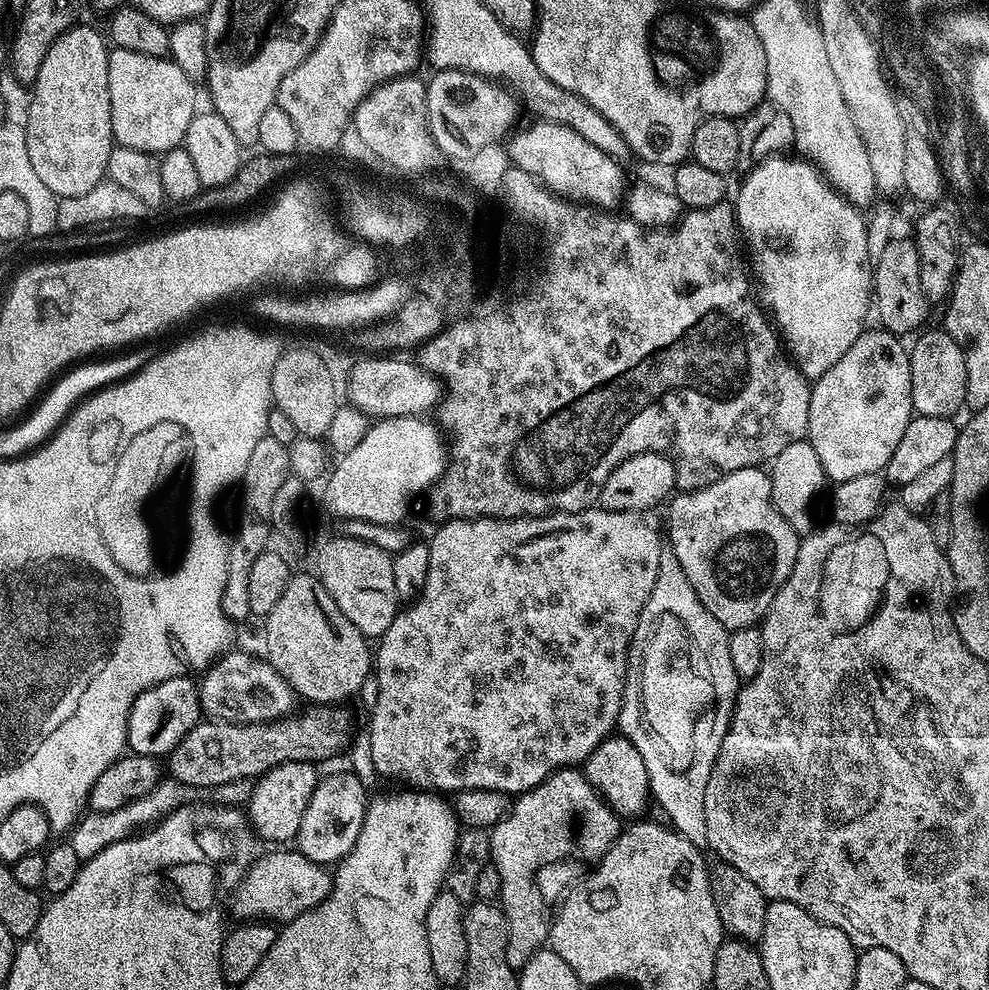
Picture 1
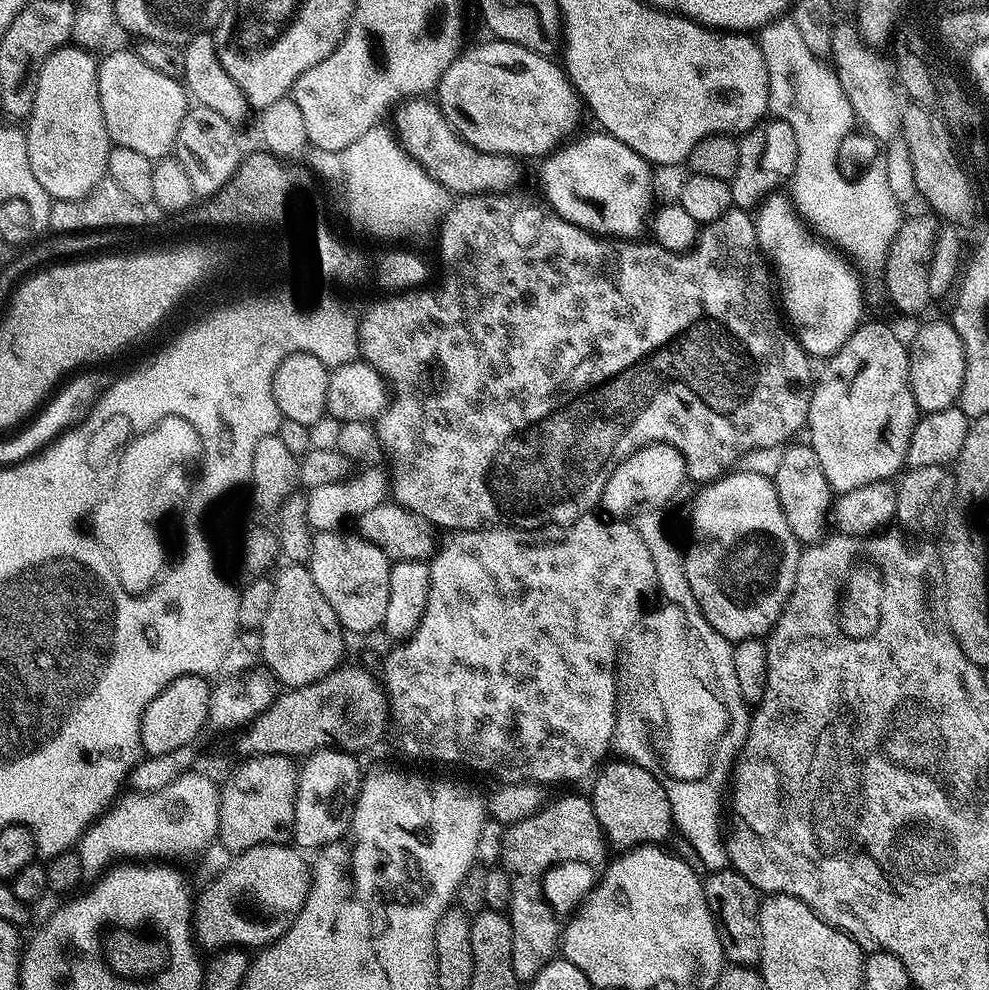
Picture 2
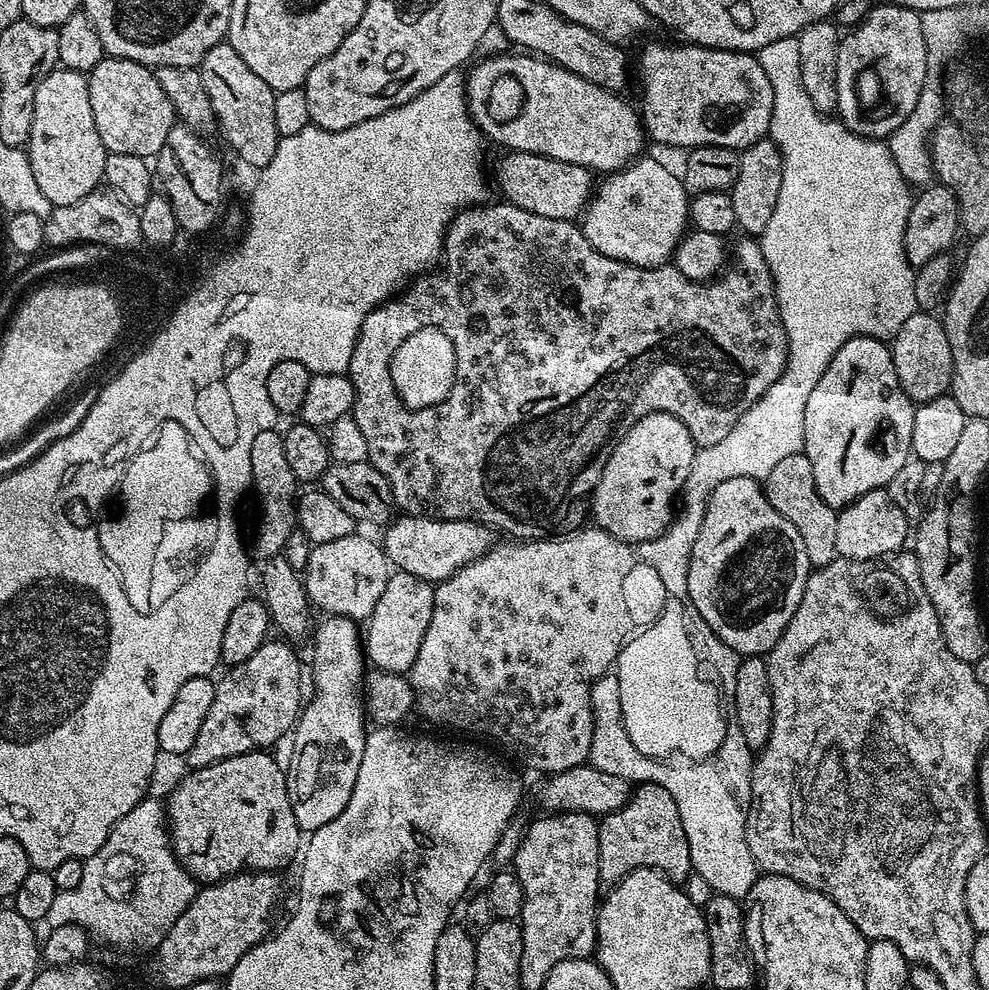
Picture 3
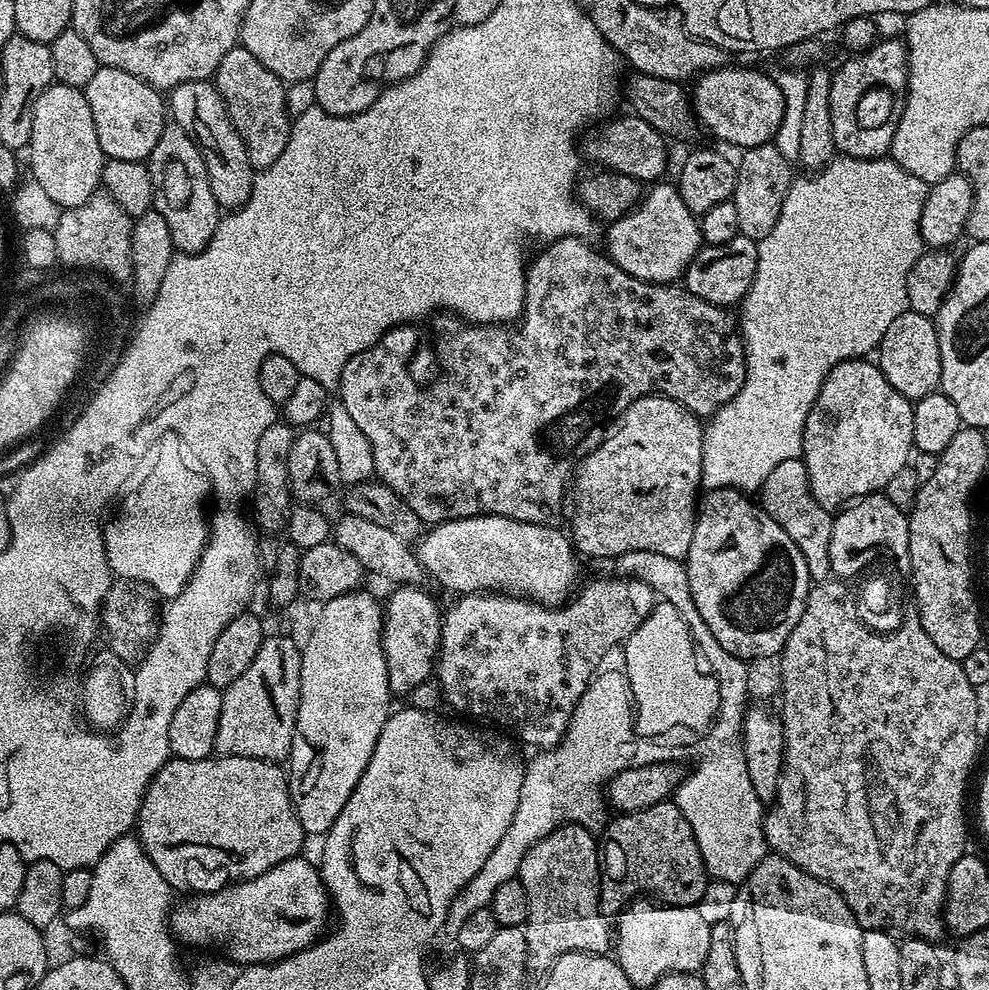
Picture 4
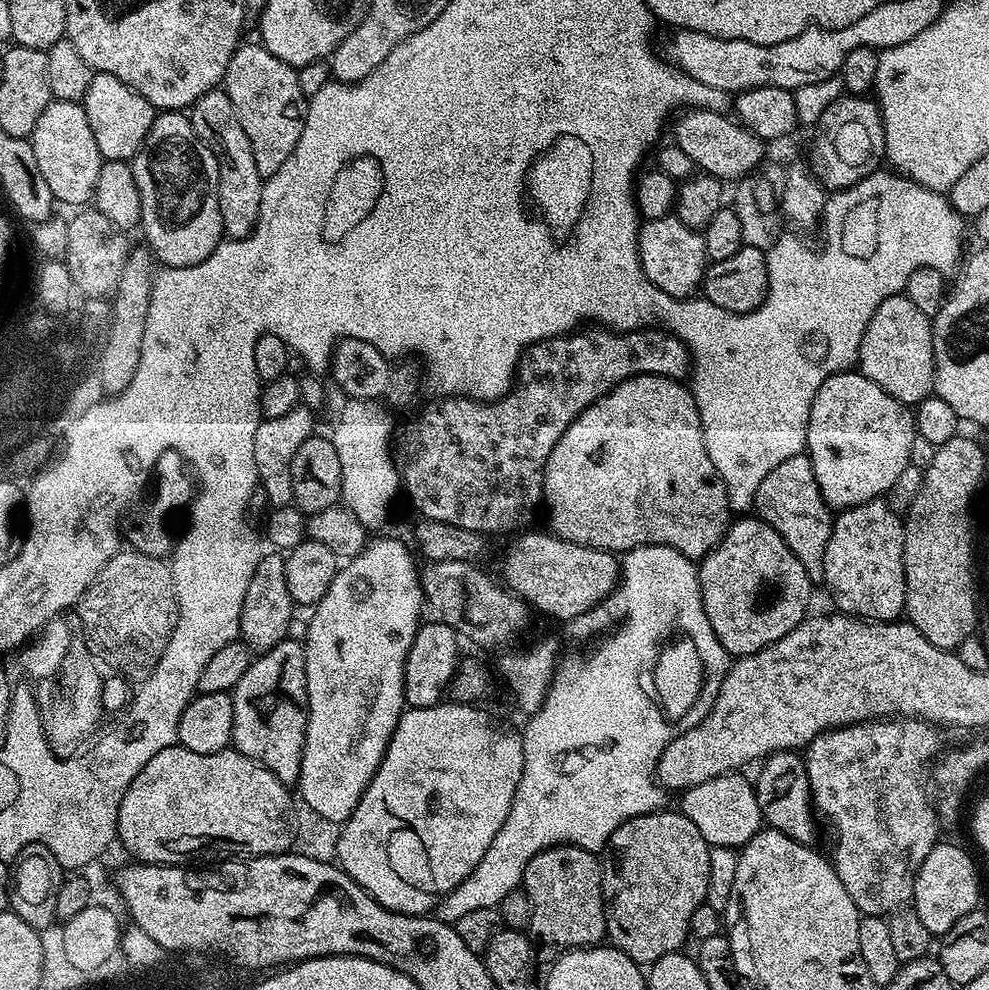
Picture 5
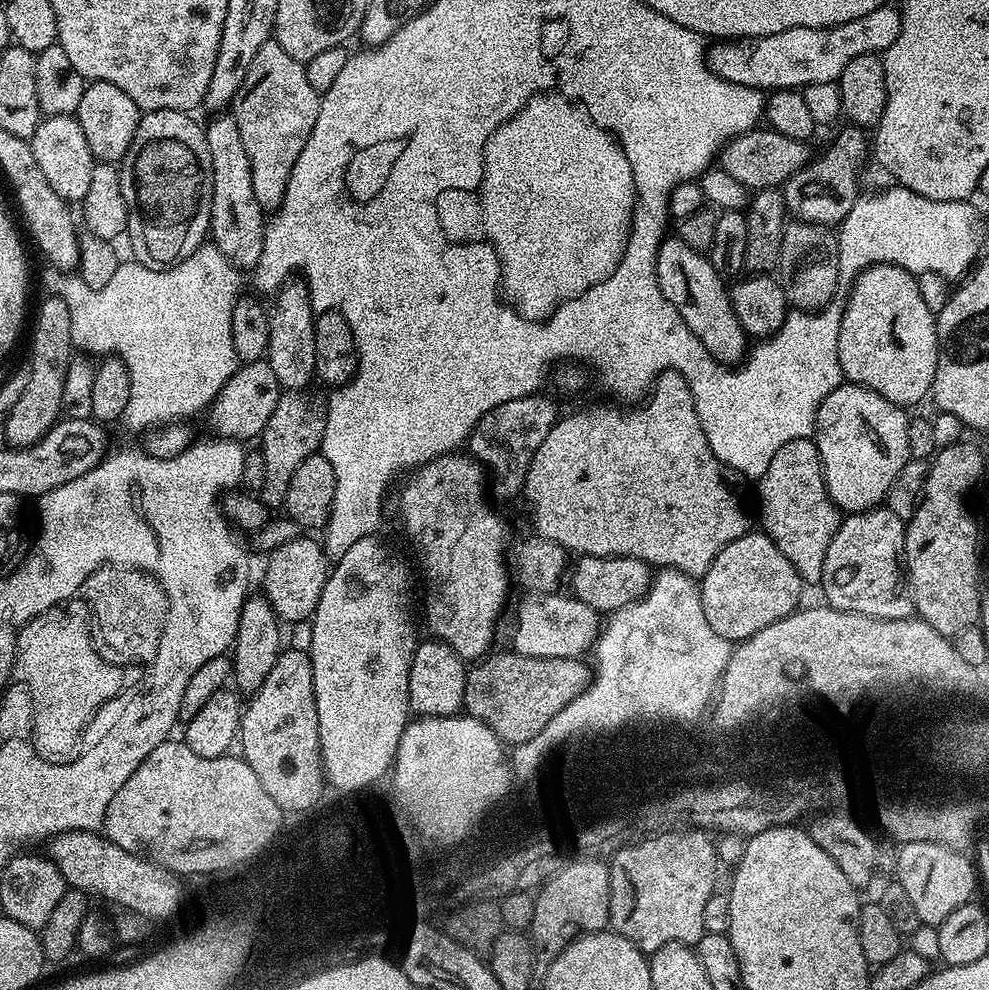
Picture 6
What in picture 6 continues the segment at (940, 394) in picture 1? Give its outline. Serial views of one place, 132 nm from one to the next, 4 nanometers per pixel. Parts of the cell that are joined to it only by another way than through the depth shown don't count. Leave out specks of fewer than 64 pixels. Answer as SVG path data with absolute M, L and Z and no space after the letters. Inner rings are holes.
M875 264L872 268L867 268L865 272L860 273L855 280L851 281L850 288L852 288L852 293L849 294L848 301L843 301L840 313L840 329L838 330L838 362L844 371L843 379L854 384L860 384L863 388L874 390L878 394L882 394L882 398L886 398L890 402L901 406L916 404L923 396L925 399L932 390L936 363L941 360L940 343L936 337L936 316L930 310L926 310L926 302L922 302L922 294L918 294L916 276L904 268L899 268L897 264Z

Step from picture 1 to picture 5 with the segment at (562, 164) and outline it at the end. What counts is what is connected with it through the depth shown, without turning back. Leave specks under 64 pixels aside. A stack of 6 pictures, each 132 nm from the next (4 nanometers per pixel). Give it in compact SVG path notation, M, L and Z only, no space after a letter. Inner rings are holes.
M674 214L644 220L636 238L642 270L658 290L677 298L688 298L692 291L701 287L704 270L709 263L704 249L703 235L697 229L686 226Z

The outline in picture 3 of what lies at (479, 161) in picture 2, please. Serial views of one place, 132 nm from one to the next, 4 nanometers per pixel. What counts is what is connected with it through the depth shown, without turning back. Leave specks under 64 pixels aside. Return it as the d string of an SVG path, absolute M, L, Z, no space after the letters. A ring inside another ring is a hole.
M529 152L503 153L505 156L496 164L496 184L505 201L522 210L530 210L530 214L542 214L542 218L558 218L559 220L575 221L587 208L589 200L594 195L594 173L591 168L574 166L570 162L558 162L549 156L539 156Z

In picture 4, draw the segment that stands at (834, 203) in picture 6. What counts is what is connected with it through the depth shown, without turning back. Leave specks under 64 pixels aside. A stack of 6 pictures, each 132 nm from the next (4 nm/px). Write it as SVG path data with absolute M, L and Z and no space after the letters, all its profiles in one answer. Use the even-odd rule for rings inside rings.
M877 39L875 46L865 52L847 57L848 61L832 72L830 86L830 119L834 125L837 153L853 160L875 160L889 155L894 130L902 118L904 100L908 96L908 49L903 39Z

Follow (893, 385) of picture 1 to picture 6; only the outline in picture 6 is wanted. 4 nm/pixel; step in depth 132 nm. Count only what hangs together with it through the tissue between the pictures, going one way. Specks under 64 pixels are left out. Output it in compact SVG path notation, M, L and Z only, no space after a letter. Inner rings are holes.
M842 382L834 391L826 394L826 398L820 403L814 439L824 467L826 490L841 513L865 512L867 508L885 503L890 482L894 482L898 470L902 470L902 466L910 458L906 438L910 416L904 412L907 411L901 405L882 398L882 394L851 382Z

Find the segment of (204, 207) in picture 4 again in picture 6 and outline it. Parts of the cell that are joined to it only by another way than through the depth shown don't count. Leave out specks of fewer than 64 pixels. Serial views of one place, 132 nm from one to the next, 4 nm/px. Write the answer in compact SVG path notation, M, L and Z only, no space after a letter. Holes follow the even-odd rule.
M174 110L144 112L134 142L118 164L128 211L126 236L132 239L131 259L155 272L190 258L210 236L214 182L210 146L206 146L204 128L192 119L189 113Z

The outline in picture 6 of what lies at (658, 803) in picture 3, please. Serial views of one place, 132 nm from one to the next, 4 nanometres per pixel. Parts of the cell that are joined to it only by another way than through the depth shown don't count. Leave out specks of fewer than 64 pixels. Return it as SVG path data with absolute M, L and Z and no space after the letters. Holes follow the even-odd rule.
M671 831L646 836L610 857L611 931L651 954L670 942L694 946L704 937L702 913L718 877L716 846L705 831Z

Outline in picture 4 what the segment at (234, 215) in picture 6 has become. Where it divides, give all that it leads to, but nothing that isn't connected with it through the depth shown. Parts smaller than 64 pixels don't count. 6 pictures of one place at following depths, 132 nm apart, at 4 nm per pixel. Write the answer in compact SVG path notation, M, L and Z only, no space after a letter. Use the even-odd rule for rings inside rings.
M211 79L182 82L177 88L167 93L166 108L170 113L171 123L181 128L199 146L202 158L206 162L206 174L210 178L210 194L214 194L217 205L224 210L235 210L243 206L252 193L254 169L246 154L246 146L230 118L226 102L216 89L215 83Z

